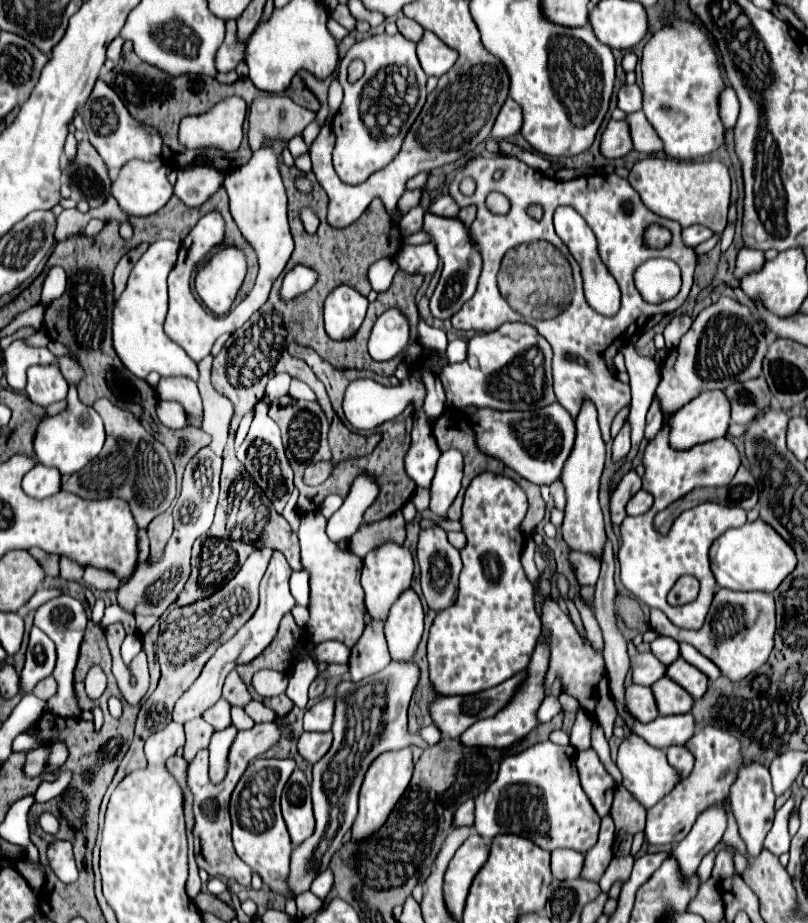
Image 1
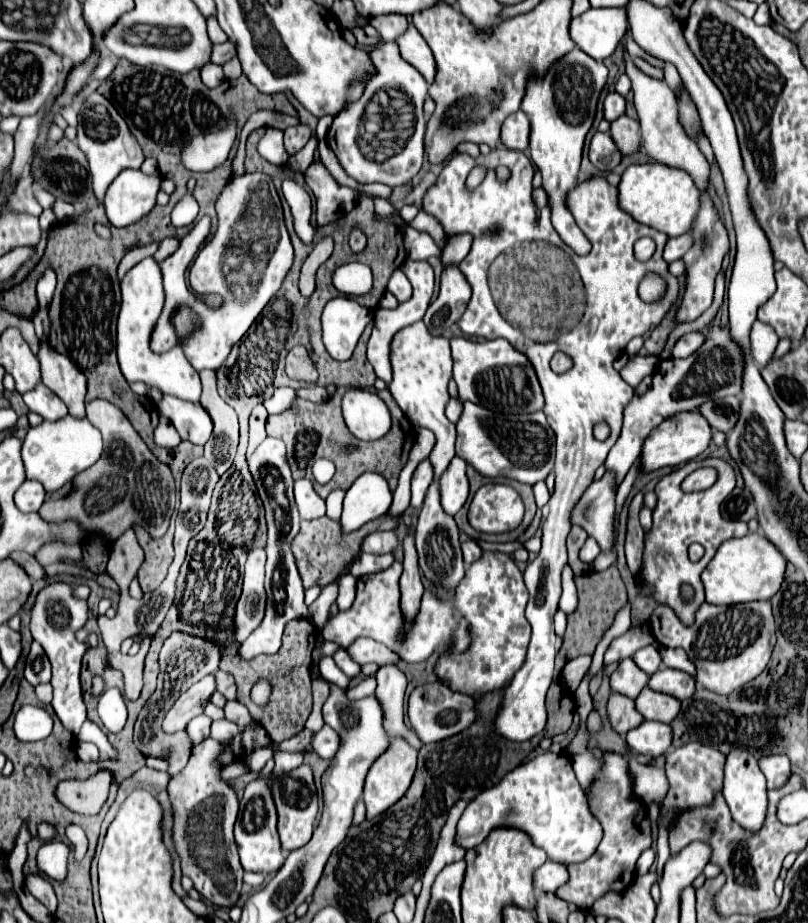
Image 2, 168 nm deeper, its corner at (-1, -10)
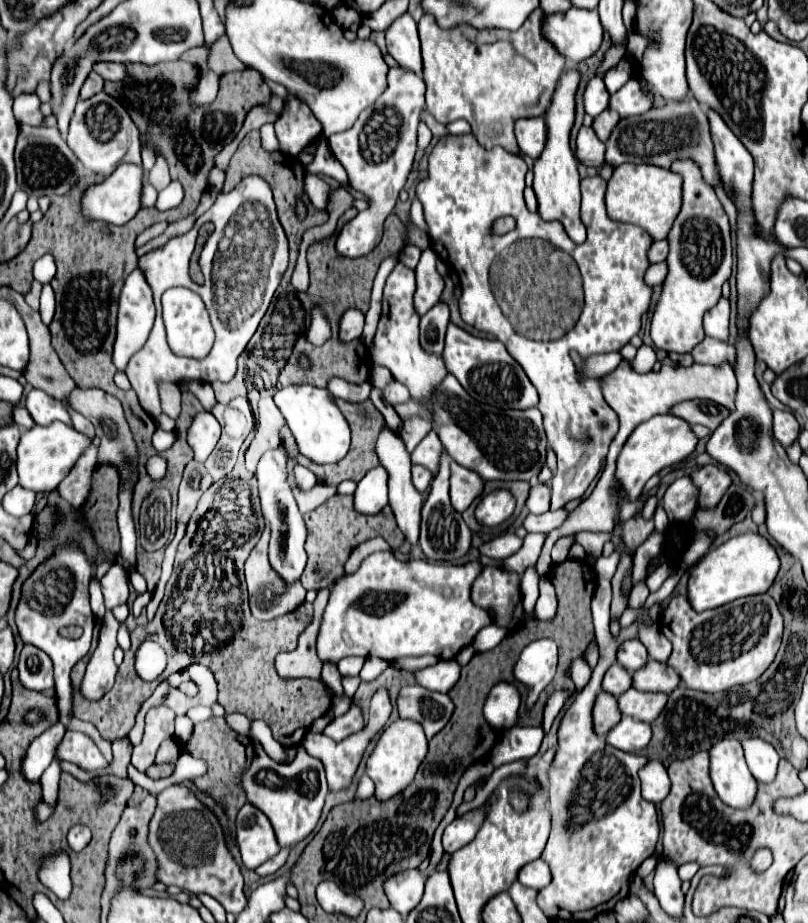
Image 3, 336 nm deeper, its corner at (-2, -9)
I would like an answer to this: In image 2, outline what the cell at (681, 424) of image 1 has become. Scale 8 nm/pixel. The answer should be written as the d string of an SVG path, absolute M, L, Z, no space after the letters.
M699 410L673 414L665 422L661 422L645 440L643 450L641 450L643 470L653 472L657 468L665 468L665 466L671 466L671 468L681 466L681 464L697 458L699 454L703 454L711 442L711 436L713 436L713 430L711 430L711 426L707 426L707 418L703 418L703 414L699 414Z

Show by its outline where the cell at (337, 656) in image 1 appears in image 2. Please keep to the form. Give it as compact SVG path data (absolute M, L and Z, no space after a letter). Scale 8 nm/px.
M337 650L335 654L333 654L333 660L335 660L335 664L349 676L349 678L353 678L361 668L359 668L359 664L355 664L351 658L349 658L349 654L345 652L345 650Z

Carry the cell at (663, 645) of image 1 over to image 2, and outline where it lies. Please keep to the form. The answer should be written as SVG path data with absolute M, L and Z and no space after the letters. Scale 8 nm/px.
M645 646L645 648L637 650L637 652L633 654L633 660L635 660L635 664L637 664L643 672L647 672L649 676L655 674L655 672L661 668L661 654L659 654L659 650L653 648L653 646Z

